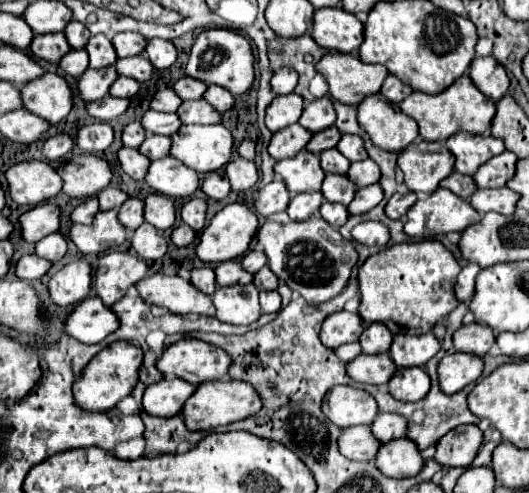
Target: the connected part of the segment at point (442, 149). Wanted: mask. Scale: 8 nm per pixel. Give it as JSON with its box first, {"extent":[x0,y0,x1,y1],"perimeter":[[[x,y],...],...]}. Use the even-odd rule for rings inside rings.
{"extent":[398,139,454,193],"perimeter":[[[418,139],[398,157],[404,183],[414,193],[434,193],[446,175],[454,171],[454,155],[446,145]]]}

